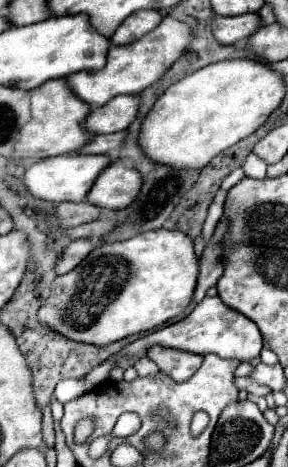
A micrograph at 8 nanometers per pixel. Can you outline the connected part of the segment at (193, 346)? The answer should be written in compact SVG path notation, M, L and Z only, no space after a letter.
M205 297L201 303L197 303L197 307L185 319L171 323L171 325L165 325L165 327L141 337L141 339L129 343L125 349L119 351L119 357L133 357L141 351L149 351L153 345L189 351L189 353L197 353L197 355L215 353L223 359L253 361L255 357L259 357L259 351L263 347L263 339L261 339L257 325L253 325L253 321L249 317L233 311L219 297Z

